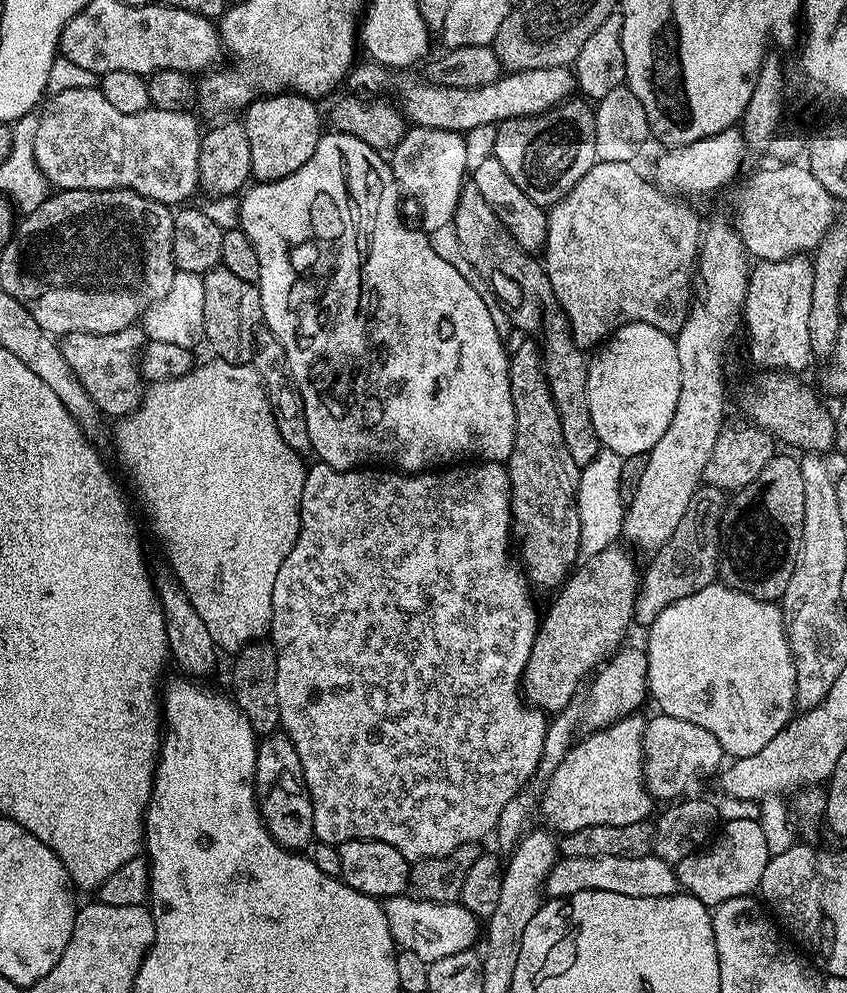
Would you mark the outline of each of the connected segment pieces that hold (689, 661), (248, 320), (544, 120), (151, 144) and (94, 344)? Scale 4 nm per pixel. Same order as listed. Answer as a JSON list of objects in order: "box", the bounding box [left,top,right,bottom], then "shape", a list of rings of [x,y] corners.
[{"box":[647,582,798,757],"shape":[[[717,582],[666,606],[647,632],[648,691],[660,707],[657,709],[665,716],[702,726],[702,730],[714,734],[729,757],[758,754],[766,742],[770,742],[794,719],[798,708],[796,667],[779,603],[759,600]]]},{"box":[203,266,264,364],"shape":[[[222,266],[203,273],[206,286],[206,318],[204,340],[219,359],[231,364],[252,364],[256,350],[256,334],[264,315],[260,305],[260,290],[256,284],[237,278]]]},{"box":[494,98,598,206],"shape":[[[569,98],[538,116],[512,116],[498,125],[494,152],[518,190],[541,206],[557,204],[598,161],[594,150],[596,114],[587,99]]]},{"box":[32,86,202,206],"shape":[[[96,86],[70,87],[55,92],[43,103],[41,110],[37,115],[38,129],[32,143],[35,162],[55,189],[124,188],[169,206],[185,203],[185,199],[197,191],[202,128],[199,128],[192,112],[158,110],[150,106],[138,114],[124,114],[115,109]]]},{"box":[59,326,146,417],"shape":[[[133,326],[118,330],[114,334],[86,334],[71,332],[59,341],[62,358],[74,370],[74,378],[82,382],[86,394],[90,394],[96,407],[105,417],[129,416],[140,407],[146,391],[145,381],[140,374],[140,353],[146,343],[143,327]]]}]

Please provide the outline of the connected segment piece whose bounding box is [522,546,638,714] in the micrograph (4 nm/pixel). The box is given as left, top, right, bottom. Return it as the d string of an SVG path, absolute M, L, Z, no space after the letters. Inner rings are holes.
M620 546L607 548L602 550L602 554L594 554L577 563L574 571L555 593L556 601L549 606L548 613L543 613L534 650L530 652L530 662L526 662L522 695L531 707L545 714L555 714L563 712L573 703L580 683L584 679L587 681L625 643L624 635L628 627L634 624L637 591L638 568L636 572L635 562Z

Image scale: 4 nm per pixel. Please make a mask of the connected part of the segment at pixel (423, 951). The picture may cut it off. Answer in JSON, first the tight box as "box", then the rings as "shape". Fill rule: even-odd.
{"box":[383,894,482,965],"shape":[[[411,894],[403,896],[389,896],[383,901],[386,922],[390,926],[392,941],[397,949],[418,954],[428,965],[438,958],[450,958],[450,954],[469,951],[476,940],[476,935],[481,935],[482,928],[478,925],[478,918],[470,914],[463,904],[453,902],[439,904],[429,900],[417,900]]]}

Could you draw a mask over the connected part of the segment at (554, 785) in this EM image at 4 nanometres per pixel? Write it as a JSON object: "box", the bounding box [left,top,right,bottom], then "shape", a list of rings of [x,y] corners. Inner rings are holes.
{"box":[538,716,654,834],"shape":[[[623,716],[609,728],[589,731],[585,740],[573,743],[566,758],[547,777],[544,797],[538,800],[539,815],[544,815],[549,829],[567,834],[586,826],[630,826],[651,817],[654,801],[644,784],[646,720],[642,717]]]}

